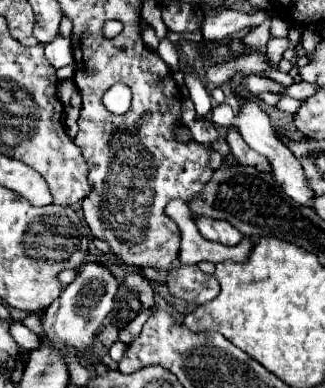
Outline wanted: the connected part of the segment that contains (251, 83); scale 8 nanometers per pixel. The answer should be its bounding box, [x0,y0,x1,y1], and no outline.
[243,74,285,94]

